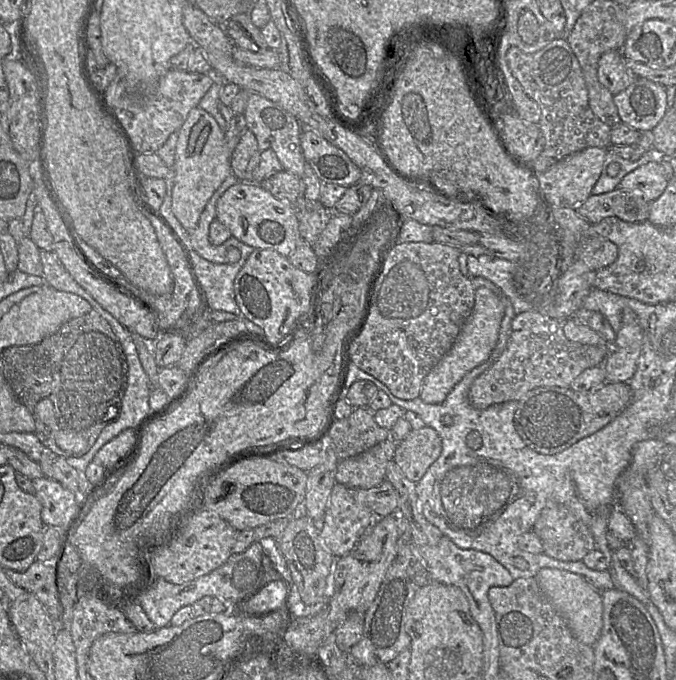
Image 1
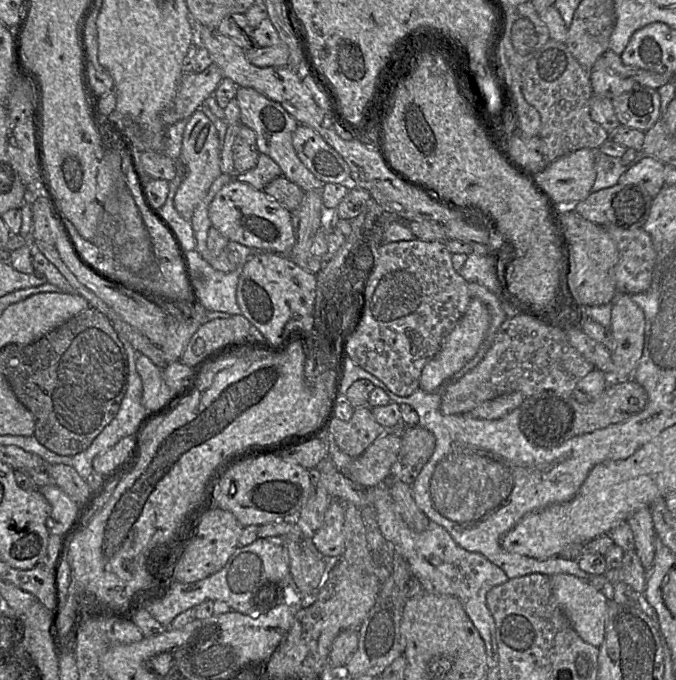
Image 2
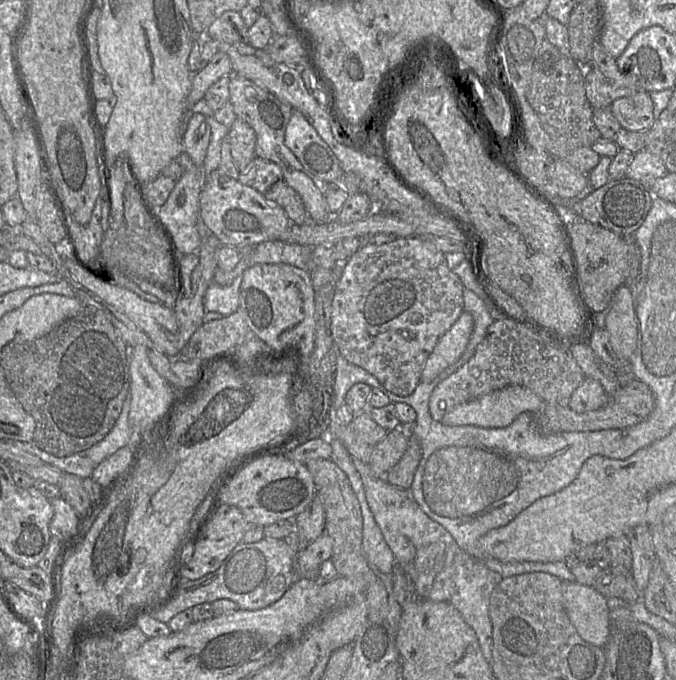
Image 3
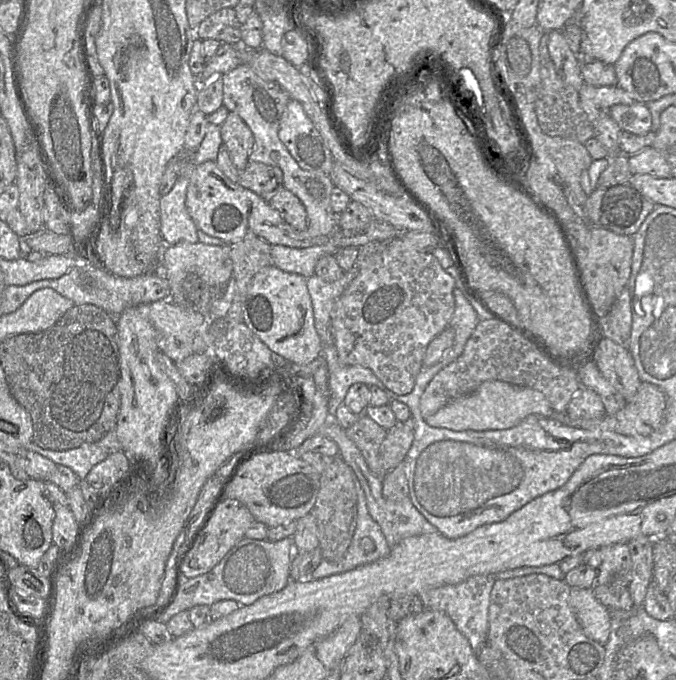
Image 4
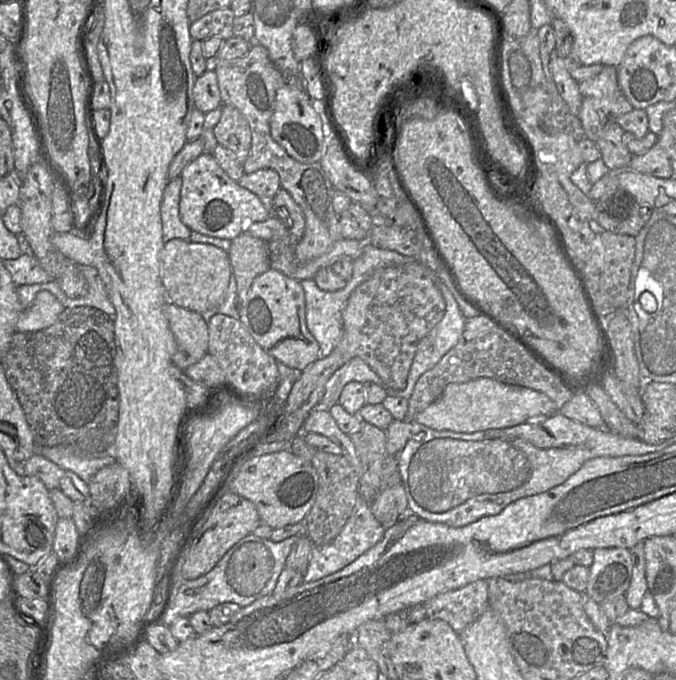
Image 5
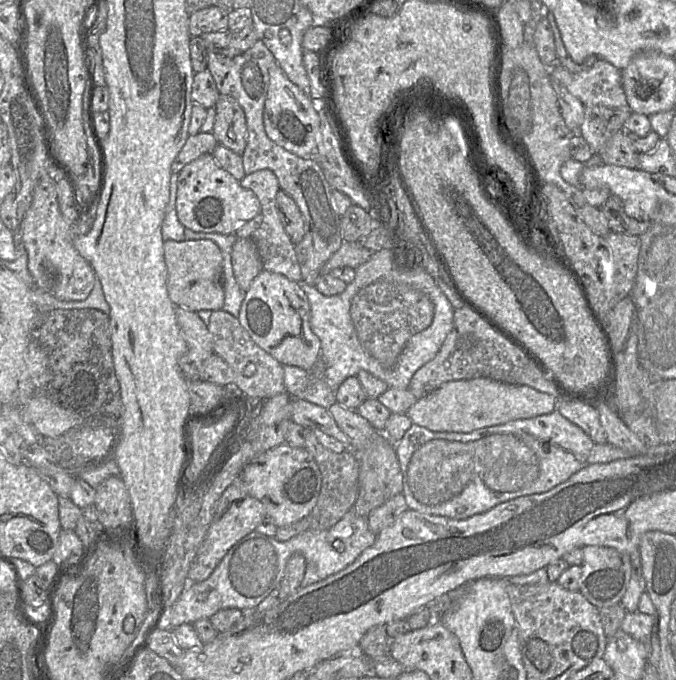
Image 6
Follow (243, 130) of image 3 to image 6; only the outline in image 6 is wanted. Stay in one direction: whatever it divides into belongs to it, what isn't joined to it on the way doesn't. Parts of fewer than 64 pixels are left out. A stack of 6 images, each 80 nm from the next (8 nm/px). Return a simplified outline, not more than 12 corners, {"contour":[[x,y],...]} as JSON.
{"contour":[[220,94],[212,133],[242,156],[247,141],[243,109]]}

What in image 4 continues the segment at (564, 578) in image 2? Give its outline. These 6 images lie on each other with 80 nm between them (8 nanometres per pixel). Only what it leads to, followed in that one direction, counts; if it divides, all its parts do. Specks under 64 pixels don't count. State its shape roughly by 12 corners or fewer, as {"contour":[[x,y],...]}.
{"contour":[[571,588],[569,605],[584,634],[605,645],[609,609],[592,589]]}

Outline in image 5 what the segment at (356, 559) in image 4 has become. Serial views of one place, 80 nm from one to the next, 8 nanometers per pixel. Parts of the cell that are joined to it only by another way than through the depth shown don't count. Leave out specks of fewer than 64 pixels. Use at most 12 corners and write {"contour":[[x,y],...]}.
{"contour":[[359,495],[331,543],[313,546],[303,582],[343,569],[385,529]]}

